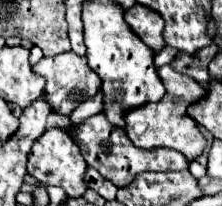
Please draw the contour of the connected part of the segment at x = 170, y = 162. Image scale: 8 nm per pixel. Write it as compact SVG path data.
M103 112L83 120L81 124L75 124L75 126L71 124L67 132L71 134L75 144L79 146L87 166L97 166L99 174L103 178L111 180L119 188L127 186L135 178L135 174L139 174L139 172L145 172L145 170L151 170L151 172L187 170L191 164L187 158L183 158L183 154L179 154L177 150L171 150L171 148L153 148L153 150L135 148L133 142L127 138L125 130L115 128L115 124L111 124Z

